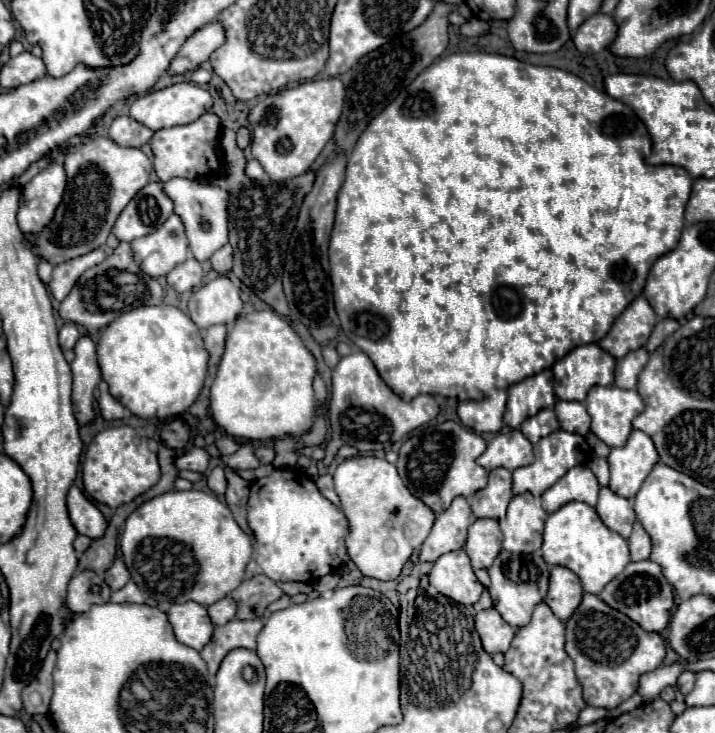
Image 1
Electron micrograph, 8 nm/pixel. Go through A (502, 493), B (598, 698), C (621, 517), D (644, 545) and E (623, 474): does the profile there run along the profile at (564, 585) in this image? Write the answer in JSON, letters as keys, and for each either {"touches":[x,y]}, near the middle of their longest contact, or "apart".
{"A":"apart","B":{"touches":[576,607]},"C":"apart","D":"apart","E":"apart"}

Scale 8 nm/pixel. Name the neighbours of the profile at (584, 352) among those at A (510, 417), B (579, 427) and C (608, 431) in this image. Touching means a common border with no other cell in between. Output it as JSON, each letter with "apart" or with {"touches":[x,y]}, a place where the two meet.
{"A":{"touches":[553,383]},"B":{"touches":[570,400]},"C":{"touches":[596,385]}}

